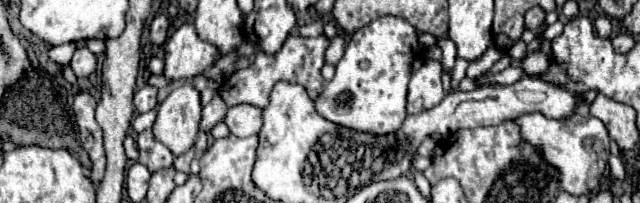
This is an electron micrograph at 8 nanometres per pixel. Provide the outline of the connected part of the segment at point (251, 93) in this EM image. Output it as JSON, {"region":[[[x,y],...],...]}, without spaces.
{"region":[[[322,34],[318,38],[302,38],[302,36],[288,36],[280,52],[268,56],[258,52],[256,60],[252,66],[246,70],[240,70],[232,74],[220,88],[220,96],[226,102],[226,106],[236,106],[236,104],[252,104],[258,108],[268,106],[270,92],[276,82],[284,80],[290,84],[300,84],[306,88],[310,98],[316,98],[322,88],[324,88],[324,78],[322,78],[322,66],[324,66],[324,50],[328,46],[328,38]]]}

